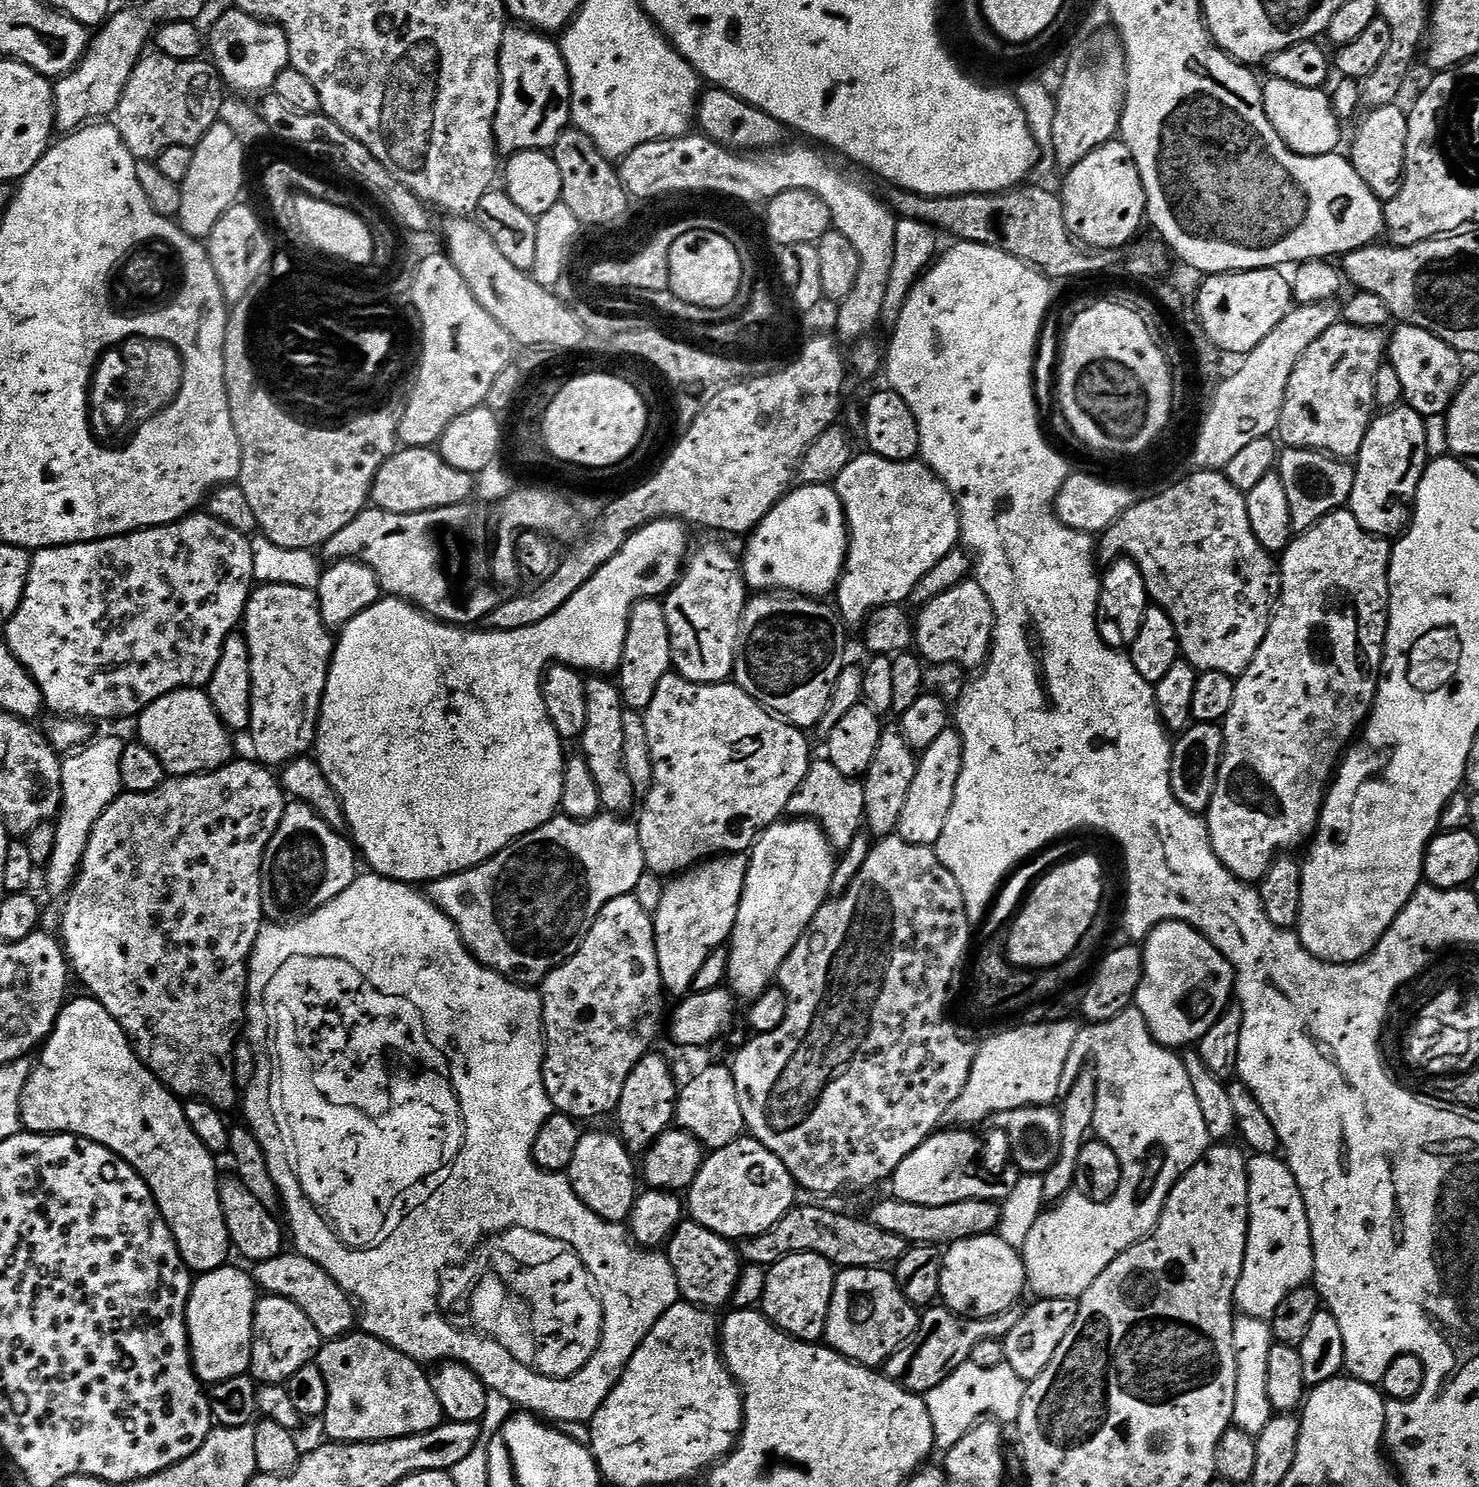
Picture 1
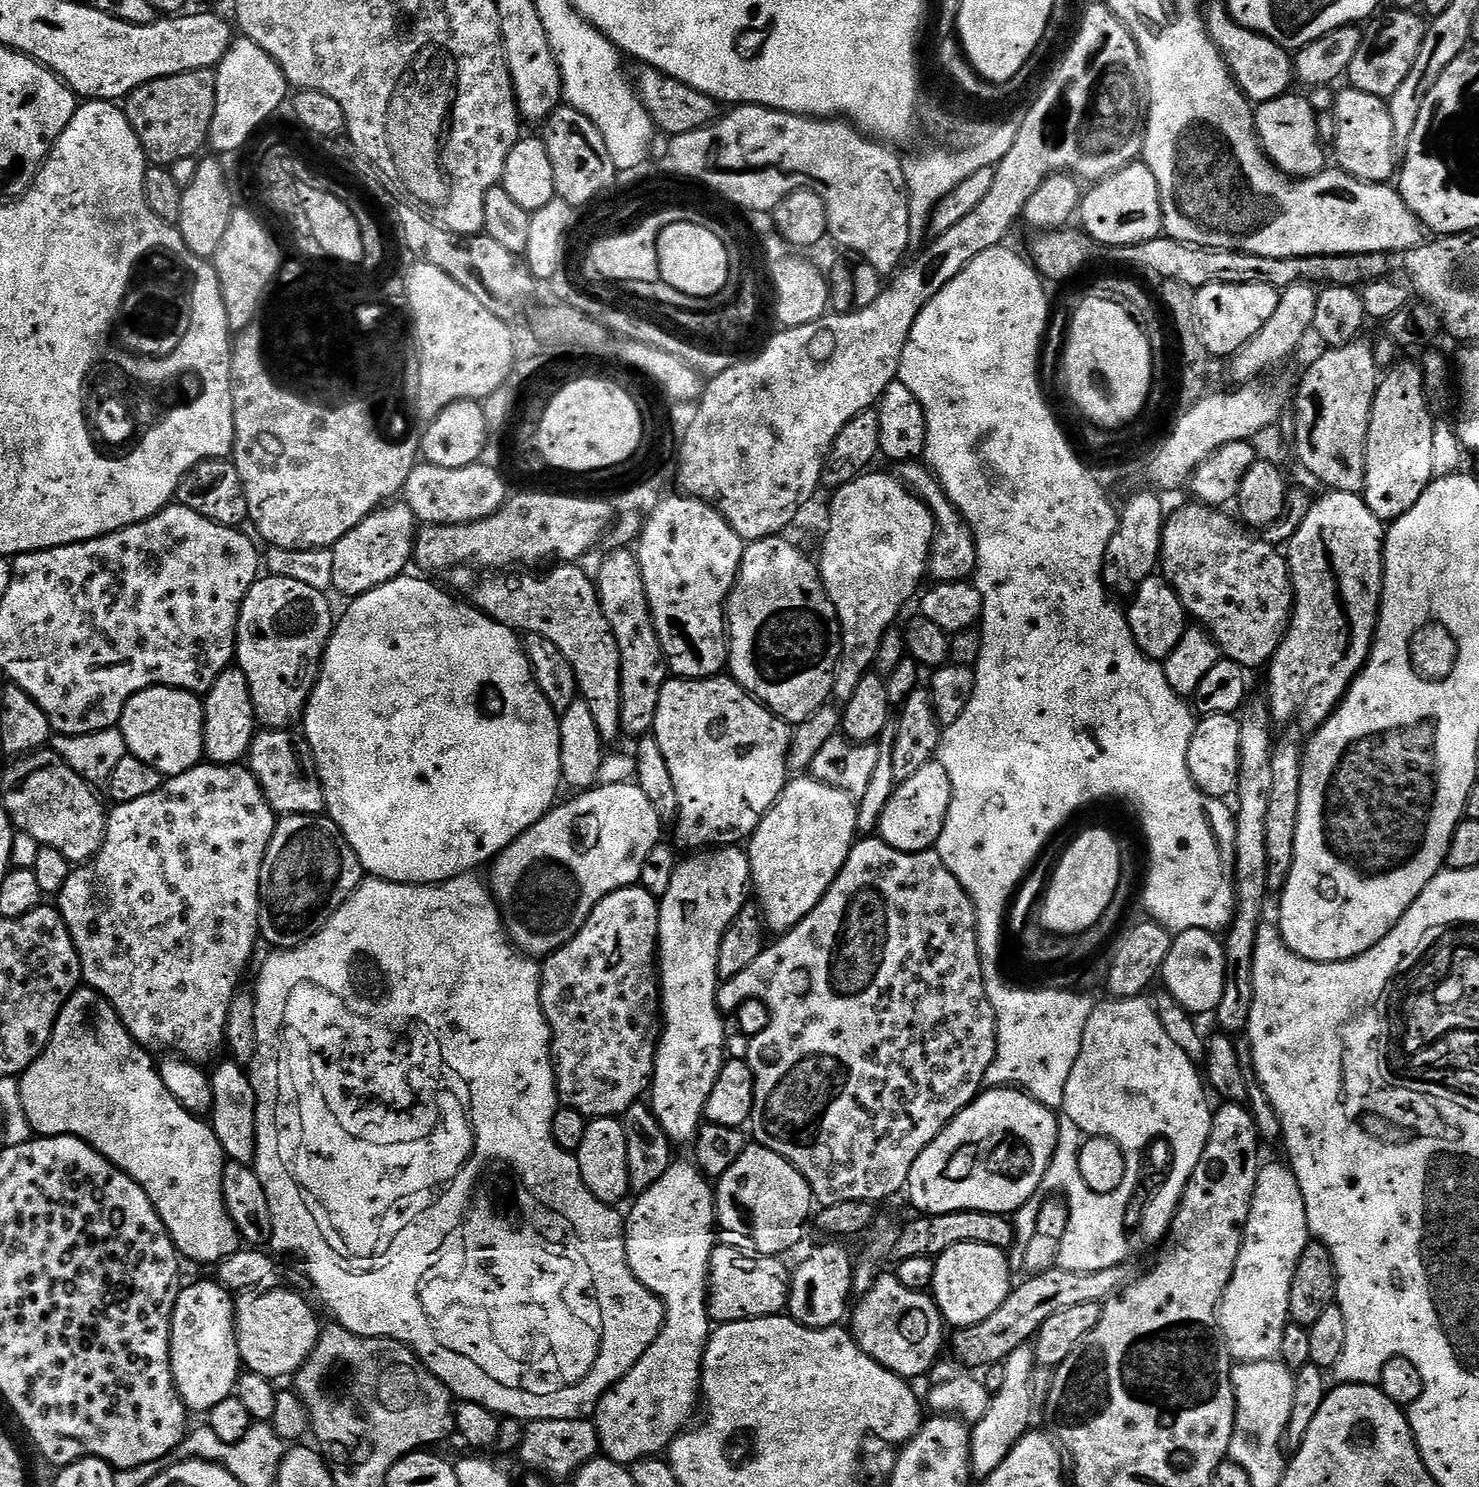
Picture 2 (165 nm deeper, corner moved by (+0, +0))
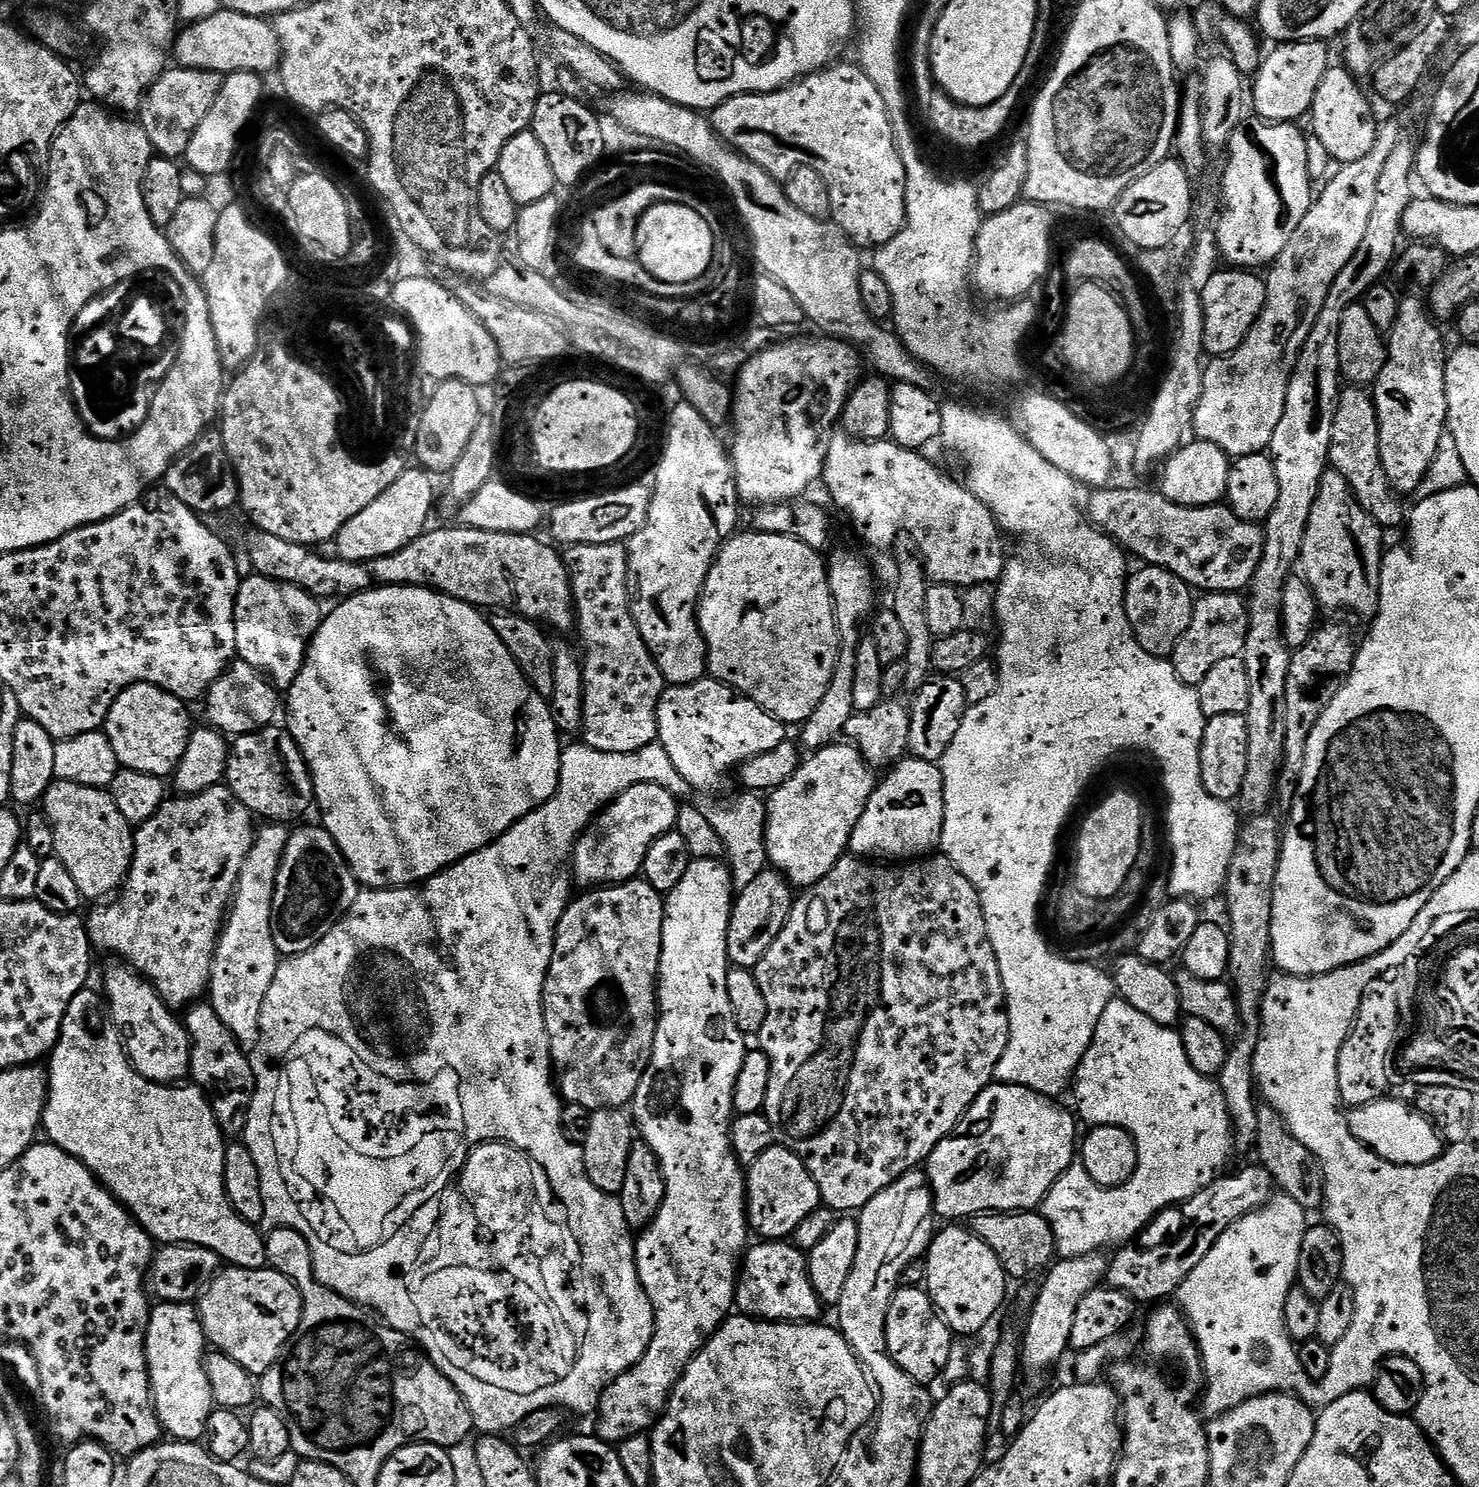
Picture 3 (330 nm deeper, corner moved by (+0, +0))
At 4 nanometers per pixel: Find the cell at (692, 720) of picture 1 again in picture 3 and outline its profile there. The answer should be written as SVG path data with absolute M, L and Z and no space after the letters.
M705 678L695 680L693 684L674 684L665 687L658 706L658 743L670 754L670 762L674 762L678 774L686 778L693 793L716 792L724 784L724 775L728 771L739 769L741 764L754 759L758 754L766 754L774 750L786 739L786 726L776 720L762 706L736 691L720 680Z

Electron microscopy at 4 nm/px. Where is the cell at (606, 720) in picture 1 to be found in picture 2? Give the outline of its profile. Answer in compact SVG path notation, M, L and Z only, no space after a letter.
M560 562L541 576L536 570L496 570L485 575L488 577L480 588L473 590L470 600L502 626L550 638L566 654L566 662L574 670L579 699L584 700L590 718L594 718L601 739L611 742L622 736L622 658L610 622L606 622L593 577L589 573L587 576L580 566L576 562Z

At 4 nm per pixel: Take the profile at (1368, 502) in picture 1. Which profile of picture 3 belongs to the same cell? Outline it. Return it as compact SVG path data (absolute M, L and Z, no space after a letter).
M1405 295L1400 302L1400 313L1396 324L1386 336L1388 357L1378 374L1378 378L1374 381L1380 457L1382 458L1382 466L1386 470L1386 476L1390 478L1392 487L1397 493L1415 493L1419 489L1424 475L1430 470L1430 462L1434 462L1438 442L1446 435L1448 423L1446 378L1444 377L1446 347L1444 348L1444 336L1440 333L1439 326L1441 327L1430 315L1425 301L1423 304L1416 296L1407 297Z

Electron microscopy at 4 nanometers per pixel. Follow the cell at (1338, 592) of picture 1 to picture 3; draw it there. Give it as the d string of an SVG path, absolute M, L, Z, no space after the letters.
M1335 470L1324 472L1318 498L1310 510L1299 563L1321 609L1345 608L1365 618L1376 615L1380 607L1380 562L1386 551L1383 535L1372 513L1357 502L1346 478Z

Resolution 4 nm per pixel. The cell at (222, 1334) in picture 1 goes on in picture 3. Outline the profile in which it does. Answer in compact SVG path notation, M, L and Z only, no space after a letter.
M157 1303L152 1310L146 1334L146 1352L148 1358L148 1377L152 1383L152 1405L160 1419L160 1427L168 1432L176 1442L200 1442L205 1439L204 1431L210 1414L214 1411L210 1378L206 1378L206 1341L200 1313L192 1304Z

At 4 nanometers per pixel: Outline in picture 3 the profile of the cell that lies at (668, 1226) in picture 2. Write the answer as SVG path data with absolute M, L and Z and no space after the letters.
M693 860L690 870L686 870L682 882L674 886L674 890L667 893L664 902L664 925L662 926L662 954L660 955L660 978L658 981L658 1008L659 1016L656 1022L656 1037L654 1038L654 1050L652 1061L638 1086L636 1096L630 1105L630 1115L638 1129L639 1139L648 1143L650 1150L658 1158L662 1166L662 1174L666 1178L666 1198L658 1210L654 1222L649 1228L643 1229L636 1240L636 1269L638 1278L644 1287L646 1298L650 1298L650 1306L656 1311L654 1318L654 1334L646 1354L634 1367L623 1372L609 1388L605 1388L600 1396L600 1407L595 1413L596 1428L595 1435L599 1436L605 1444L618 1446L626 1438L643 1436L655 1425L656 1421L664 1414L668 1406L668 1400L672 1396L674 1386L682 1378L682 1374L688 1368L688 1363L695 1358L701 1348L708 1343L708 1340L720 1325L728 1319L733 1311L736 1302L736 1285L738 1273L742 1267L742 1261L749 1247L750 1225L748 1223L748 1197L746 1195L746 1172L738 1161L732 1149L732 1121L734 1119L734 1094L738 1082L738 1070L742 1070L742 1062L746 1055L746 1037L738 1030L738 1022L734 1022L734 1010L730 1010L730 997L726 994L726 978L730 971L728 955L726 954L726 930L730 926L730 914L732 913L732 902L734 899L734 888L731 888L733 873L727 863L720 860Z

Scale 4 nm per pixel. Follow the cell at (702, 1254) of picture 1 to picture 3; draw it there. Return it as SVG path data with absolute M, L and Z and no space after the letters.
M791 1242L756 1243L747 1249L738 1273L735 1307L765 1322L819 1321L822 1305L810 1282L807 1255Z

